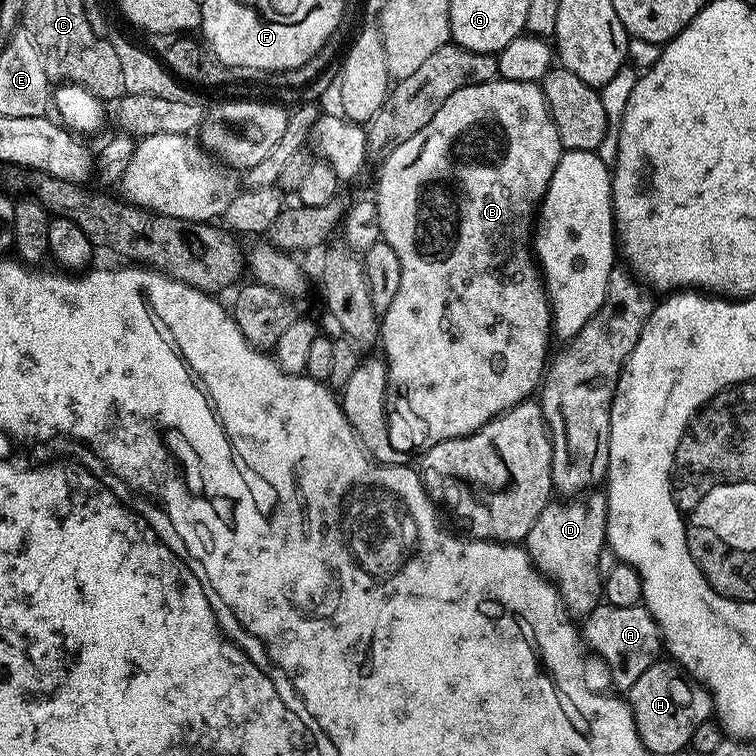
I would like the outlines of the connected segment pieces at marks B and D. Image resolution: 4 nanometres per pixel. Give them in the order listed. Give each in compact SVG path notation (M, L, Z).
M497 78L478 86L466 86L450 94L442 110L438 110L438 114L434 114L434 118L430 118L430 122L426 122L418 134L414 134L414 138L402 142L402 146L398 146L398 150L390 153L379 165L380 177L376 180L374 199L378 206L380 234L390 250L398 254L402 266L402 282L398 282L398 294L394 294L390 310L382 314L379 339L382 348L384 344L382 356L388 365L388 429L394 450L423 454L430 446L438 446L438 442L474 434L494 417L529 399L541 387L550 360L548 339L551 341L554 336L554 313L546 281L530 245L534 240L534 221L538 216L540 201L550 186L561 151L558 130L552 121L543 87L539 83L510 82Z
M589 490L571 498L556 498L549 502L542 514L538 514L538 522L530 526L530 534L522 544L528 549L528 557L532 559L537 570L560 591L560 599L565 609L573 617L583 618L589 616L602 602L604 578L600 575L598 562L607 539L608 497L603 491Z

